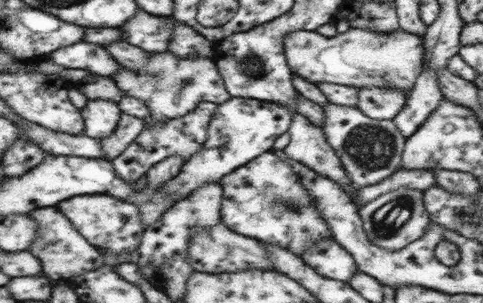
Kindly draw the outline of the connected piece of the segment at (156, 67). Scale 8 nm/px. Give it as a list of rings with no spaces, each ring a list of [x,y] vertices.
[[[170,51],[148,54],[148,62],[140,70],[120,68],[111,75],[124,97],[140,98],[149,113],[143,118],[145,127],[151,122],[170,122],[192,112],[199,102],[222,104],[230,100],[218,68],[210,58],[176,58]]]

